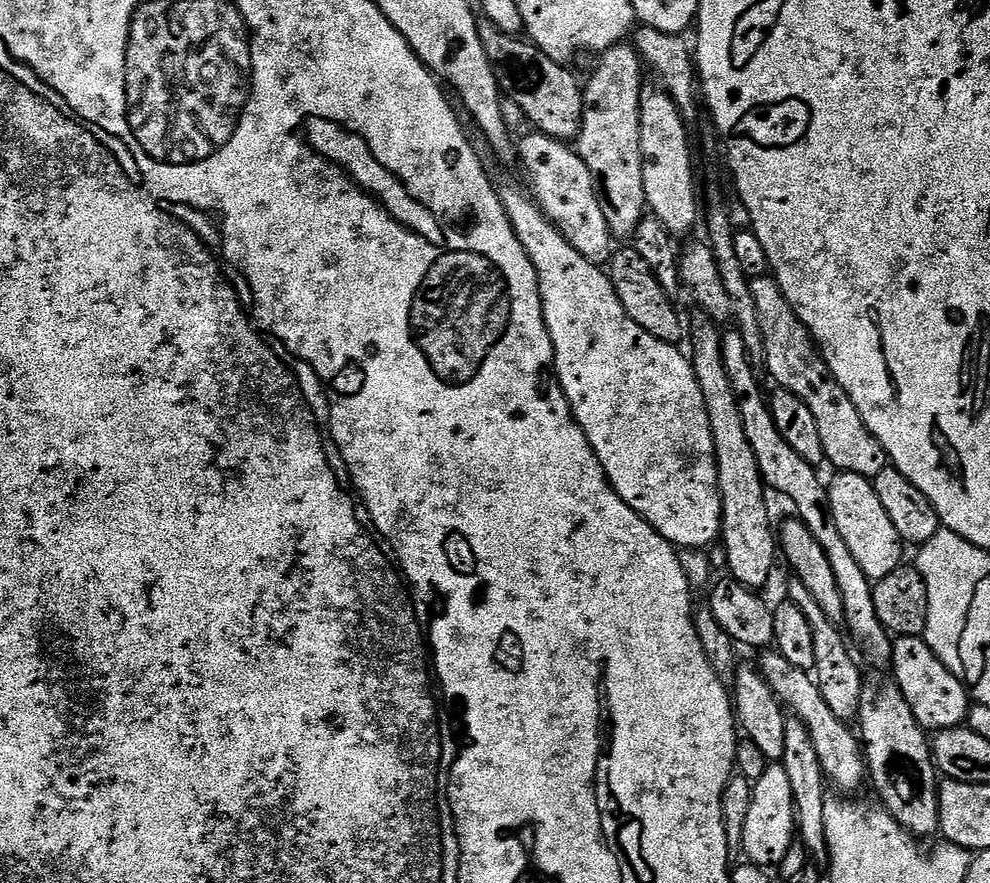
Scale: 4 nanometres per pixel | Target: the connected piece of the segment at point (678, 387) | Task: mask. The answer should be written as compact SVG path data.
M523 187L499 189L500 201L510 218L510 226L514 226L514 234L518 242L526 250L534 270L538 274L540 283L540 297L544 303L544 321L548 327L548 333L552 339L552 349L554 350L554 371L556 380L560 383L560 388L564 392L564 397L568 399L568 405L572 408L572 417L580 423L580 429L586 434L598 462L602 462L606 478L610 486L634 510L641 518L651 526L662 538L669 540L672 545L680 550L704 550L721 539L720 519L722 518L722 506L720 505L720 487L718 486L718 466L716 465L716 451L714 450L714 438L710 434L710 418L706 418L706 402L702 398L702 390L698 386L698 378L692 369L691 359L679 352L680 348L675 344L667 344L660 341L654 334L647 333L646 330L638 326L626 314L622 302L619 301L618 294L612 285L609 273L603 267L592 264L574 246L566 242L566 238L556 229L553 224L544 217L543 212L536 205L536 201L531 199L529 193Z

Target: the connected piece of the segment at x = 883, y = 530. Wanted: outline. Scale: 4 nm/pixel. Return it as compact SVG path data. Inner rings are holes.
M836 472L831 484L827 485L830 494L830 506L834 510L834 522L838 522L838 530L850 554L854 554L854 562L862 566L862 574L875 582L886 578L895 568L901 567L906 551L906 545L900 539L898 530L894 530L894 522L890 522L890 514L878 502L875 483L869 477L850 474L849 472Z

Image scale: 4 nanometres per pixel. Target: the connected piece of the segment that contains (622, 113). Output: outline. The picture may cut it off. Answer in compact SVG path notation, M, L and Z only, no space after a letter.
M621 42L599 53L596 69L586 80L584 89L584 113L582 126L575 138L576 153L586 162L594 178L594 190L598 194L598 206L606 218L606 226L617 241L627 241L635 236L636 226L646 212L646 190L642 186L642 154L640 153L640 91L646 86L646 68L631 43Z

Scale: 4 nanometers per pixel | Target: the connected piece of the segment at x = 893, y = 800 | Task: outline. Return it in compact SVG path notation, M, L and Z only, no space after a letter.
M895 682L865 683L860 695L859 724L858 736L864 749L866 776L880 795L879 803L913 836L935 837L940 831L940 789L930 736L918 718L914 718L910 702L906 702Z

